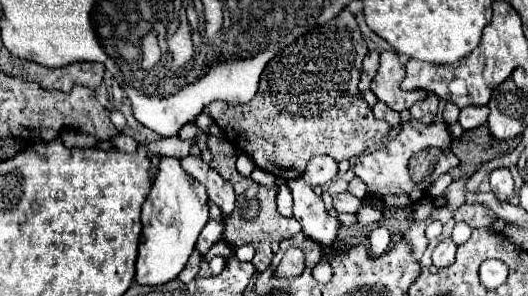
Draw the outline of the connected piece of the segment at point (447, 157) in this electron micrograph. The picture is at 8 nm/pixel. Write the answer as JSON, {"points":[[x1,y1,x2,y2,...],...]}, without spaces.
{"points":[[409,110,401,112,401,130,397,134,397,138,393,138,387,146,371,152,371,154,363,154,357,158,355,162,355,176,361,178,367,184,367,194,373,198,379,198,383,204,387,206,411,206,417,200,421,200,425,196,425,190,429,188,429,180,423,182,413,182,409,172,407,172,407,162,413,154,429,148,429,146,437,146,443,154,439,156,439,162,435,166,435,180,449,172,451,168,455,168,459,164,459,158,451,152,451,134,447,130,445,122,433,122,433,124,421,124,417,120,413,120,409,116]]}

